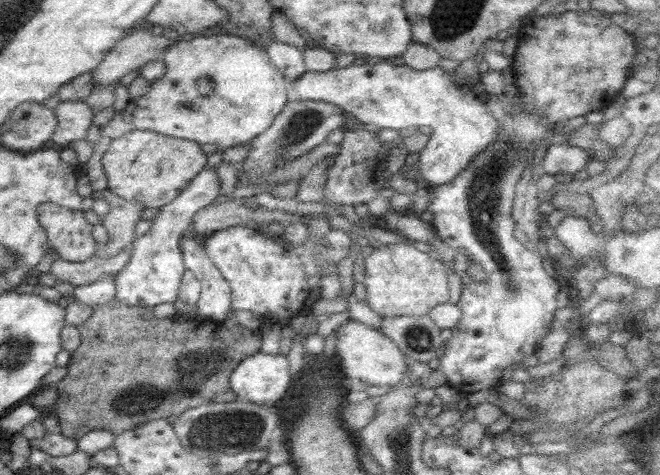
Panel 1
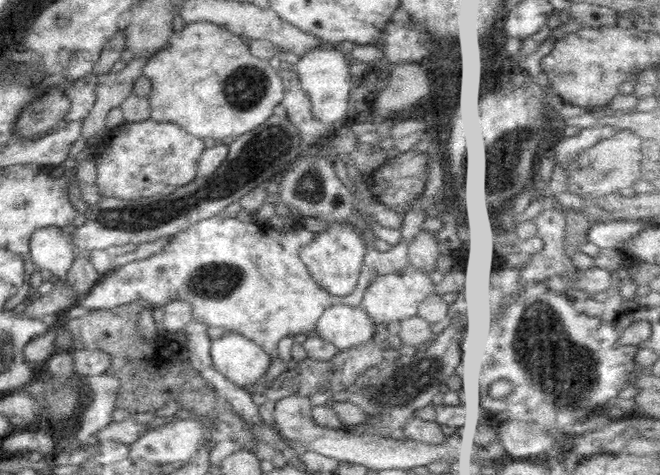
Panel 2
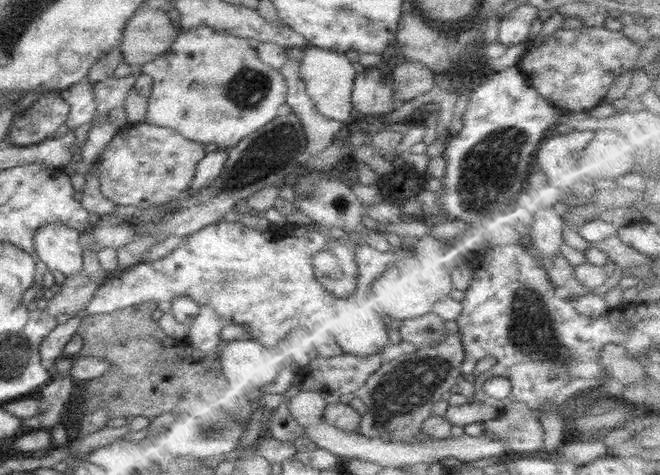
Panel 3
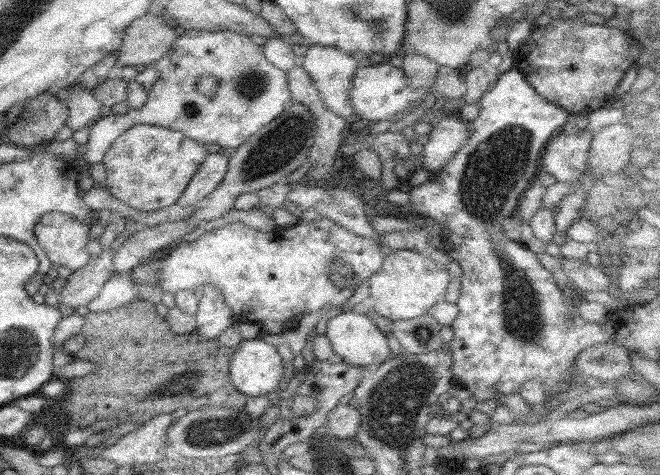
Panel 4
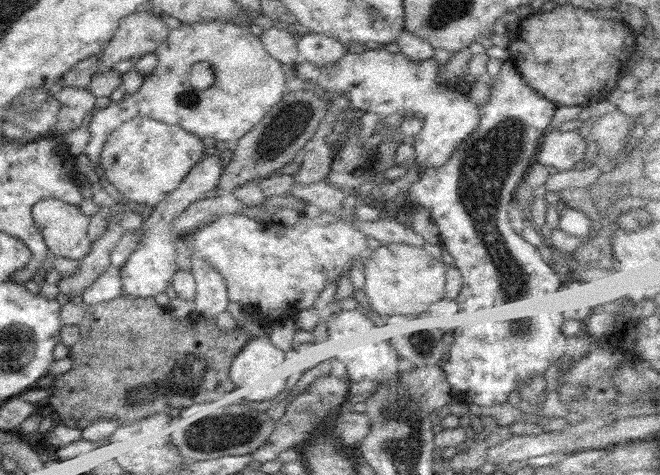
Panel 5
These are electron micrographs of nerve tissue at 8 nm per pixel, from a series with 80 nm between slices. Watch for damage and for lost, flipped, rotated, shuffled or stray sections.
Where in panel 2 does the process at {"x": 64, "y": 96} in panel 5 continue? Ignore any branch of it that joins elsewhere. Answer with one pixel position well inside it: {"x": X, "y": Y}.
{"x": 82, "y": 94}

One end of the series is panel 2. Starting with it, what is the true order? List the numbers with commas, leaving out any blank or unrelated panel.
2, 3, 4, 5, 1

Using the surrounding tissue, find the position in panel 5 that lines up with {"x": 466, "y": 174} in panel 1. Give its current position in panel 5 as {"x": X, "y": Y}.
{"x": 462, "y": 162}

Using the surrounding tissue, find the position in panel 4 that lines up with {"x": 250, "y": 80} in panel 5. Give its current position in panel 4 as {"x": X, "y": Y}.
{"x": 253, "y": 90}

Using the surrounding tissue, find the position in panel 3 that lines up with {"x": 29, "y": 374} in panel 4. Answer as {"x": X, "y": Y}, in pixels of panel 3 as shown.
{"x": 25, "y": 376}

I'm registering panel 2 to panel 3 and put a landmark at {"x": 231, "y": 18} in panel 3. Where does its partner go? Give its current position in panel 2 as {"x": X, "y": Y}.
{"x": 226, "y": 16}

